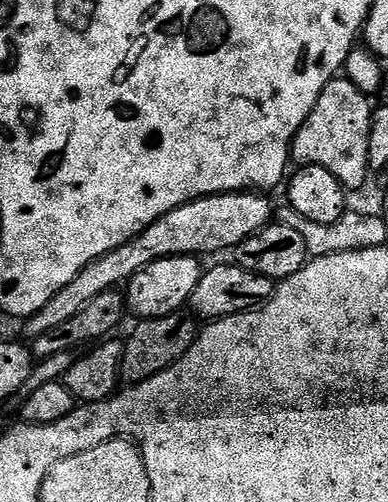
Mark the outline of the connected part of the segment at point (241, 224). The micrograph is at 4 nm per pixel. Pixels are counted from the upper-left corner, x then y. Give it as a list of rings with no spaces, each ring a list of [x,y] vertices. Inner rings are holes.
[[[230,191],[224,195],[206,195],[200,199],[189,201],[153,221],[149,229],[145,229],[137,237],[133,237],[125,245],[105,253],[105,257],[97,257],[45,309],[33,313],[30,319],[26,320],[26,338],[34,341],[49,329],[57,329],[65,325],[65,321],[77,317],[89,301],[97,301],[101,293],[122,288],[128,279],[134,277],[138,271],[145,269],[145,265],[153,265],[153,261],[161,261],[165,257],[177,257],[178,255],[193,255],[204,257],[203,255],[215,255],[218,251],[234,252],[236,247],[241,245],[253,233],[257,233],[262,227],[267,226],[273,219],[273,207],[267,200],[268,196],[254,191]]]

